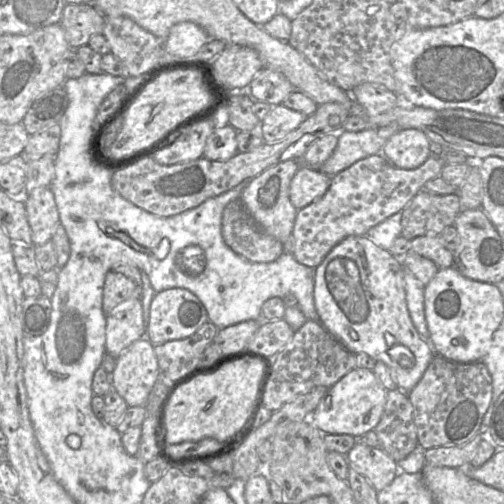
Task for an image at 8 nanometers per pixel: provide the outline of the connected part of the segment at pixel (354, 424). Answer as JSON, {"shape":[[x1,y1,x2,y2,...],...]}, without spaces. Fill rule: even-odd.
{"shape":[[354,368,328,388,315,410,309,412,303,421,316,427,322,434,361,436,373,430,380,422,387,392,371,369]]}

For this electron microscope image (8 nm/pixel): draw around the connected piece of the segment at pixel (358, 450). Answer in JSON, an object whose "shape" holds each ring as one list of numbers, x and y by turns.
{"shape":[[356,443,346,454,349,468,363,475,379,492,399,473,398,464,380,447]]}

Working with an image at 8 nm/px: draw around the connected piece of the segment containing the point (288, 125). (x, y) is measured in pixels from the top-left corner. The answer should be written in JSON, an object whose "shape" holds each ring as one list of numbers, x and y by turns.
{"shape":[[282,104,273,106,261,121,261,137,268,143,279,141,296,129,306,117]]}

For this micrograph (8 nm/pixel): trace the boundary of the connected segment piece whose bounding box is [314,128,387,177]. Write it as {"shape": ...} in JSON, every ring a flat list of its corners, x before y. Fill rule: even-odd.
{"shape":[[368,128,358,132,341,132,332,155,322,165,314,169,332,177,363,158,381,154,387,139,380,138,377,135,377,129]]}

